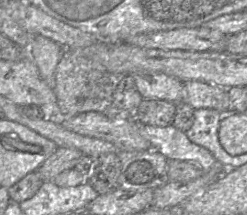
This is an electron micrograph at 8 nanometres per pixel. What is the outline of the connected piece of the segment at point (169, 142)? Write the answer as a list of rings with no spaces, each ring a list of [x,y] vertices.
[[[139,122],[139,132],[168,160],[198,163],[204,172],[217,167],[217,160],[210,151],[190,141],[185,132],[173,125],[151,126]]]

